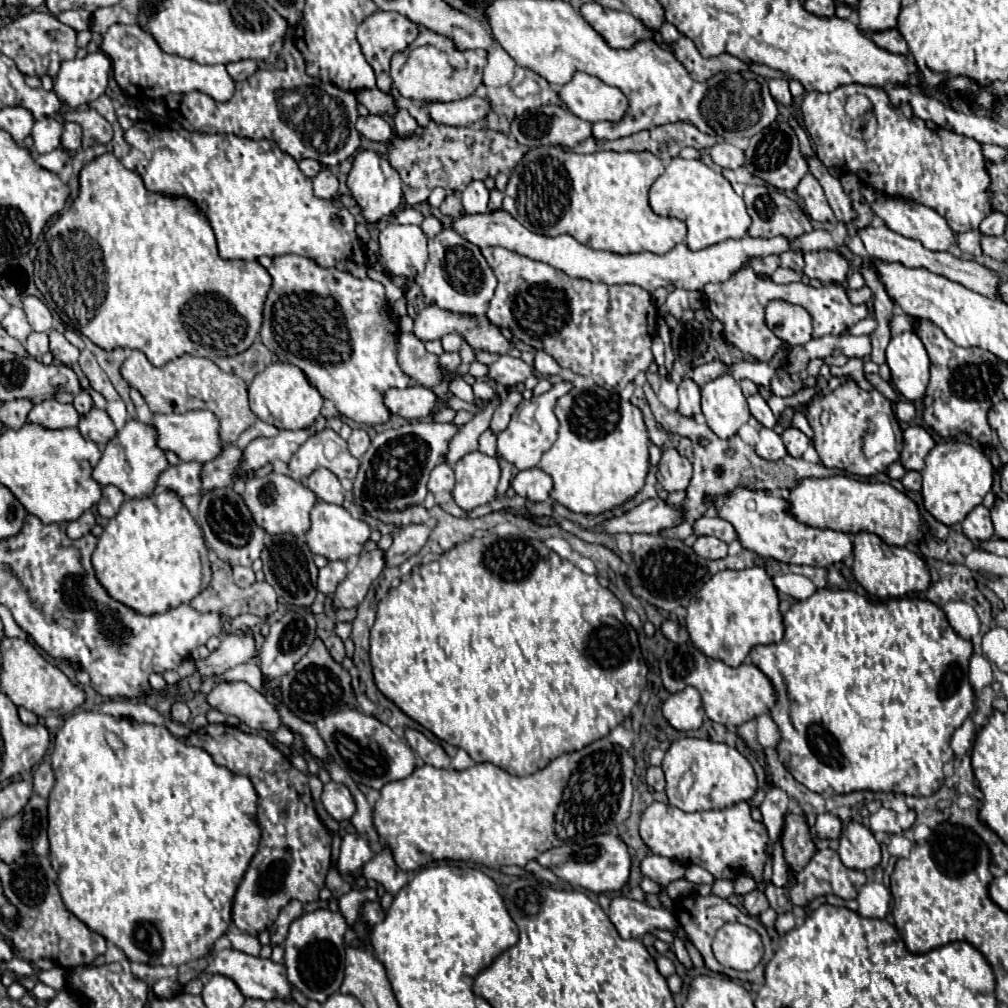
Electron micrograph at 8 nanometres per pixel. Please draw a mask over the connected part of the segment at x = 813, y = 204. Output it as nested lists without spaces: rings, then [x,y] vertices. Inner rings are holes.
[[[806,174],[802,182],[794,190],[806,204],[806,212],[810,214],[812,220],[816,222],[832,222],[834,214],[830,210],[830,204],[826,202],[826,196],[822,192],[822,186],[816,182],[812,174]]]

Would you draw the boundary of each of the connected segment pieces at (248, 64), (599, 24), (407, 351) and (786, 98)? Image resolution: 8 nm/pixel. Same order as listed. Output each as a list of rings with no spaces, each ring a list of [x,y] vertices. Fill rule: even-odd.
[[[238,60],[232,64],[226,64],[226,70],[234,80],[246,80],[258,70],[258,66],[254,60]]]
[[[588,2],[580,6],[580,14],[584,20],[606,40],[610,48],[632,48],[634,44],[654,38],[654,30],[644,26],[638,18],[628,12],[618,12],[600,6],[598,2]]]
[[[412,332],[400,334],[398,338],[398,362],[410,378],[426,388],[434,388],[446,378],[442,366],[438,364],[438,356],[430,354],[424,348],[424,342],[418,340]]]
[[[770,80],[768,82],[770,84],[770,94],[780,102],[780,104],[784,104],[784,106],[792,106],[792,94],[790,94],[790,90],[788,90],[788,82],[784,82],[784,80]]]

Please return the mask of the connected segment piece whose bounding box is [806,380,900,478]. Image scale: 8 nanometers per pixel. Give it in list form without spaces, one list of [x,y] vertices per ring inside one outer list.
[[[848,380],[844,384],[840,384],[836,390],[824,394],[824,396],[814,396],[810,402],[806,402],[806,418],[810,428],[814,430],[814,438],[812,438],[812,446],[816,448],[820,462],[826,468],[836,468],[848,474],[856,474],[856,476],[874,476],[878,472],[884,472],[888,468],[888,464],[896,462],[900,452],[882,452],[876,454],[874,458],[866,458],[862,452],[862,434],[870,422],[870,418],[876,412],[886,412],[886,414],[894,414],[892,412],[892,404],[890,400],[886,400],[878,390],[862,390],[858,388],[858,384],[854,380]]]

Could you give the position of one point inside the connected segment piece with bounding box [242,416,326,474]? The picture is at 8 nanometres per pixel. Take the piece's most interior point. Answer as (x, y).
(261, 451)

